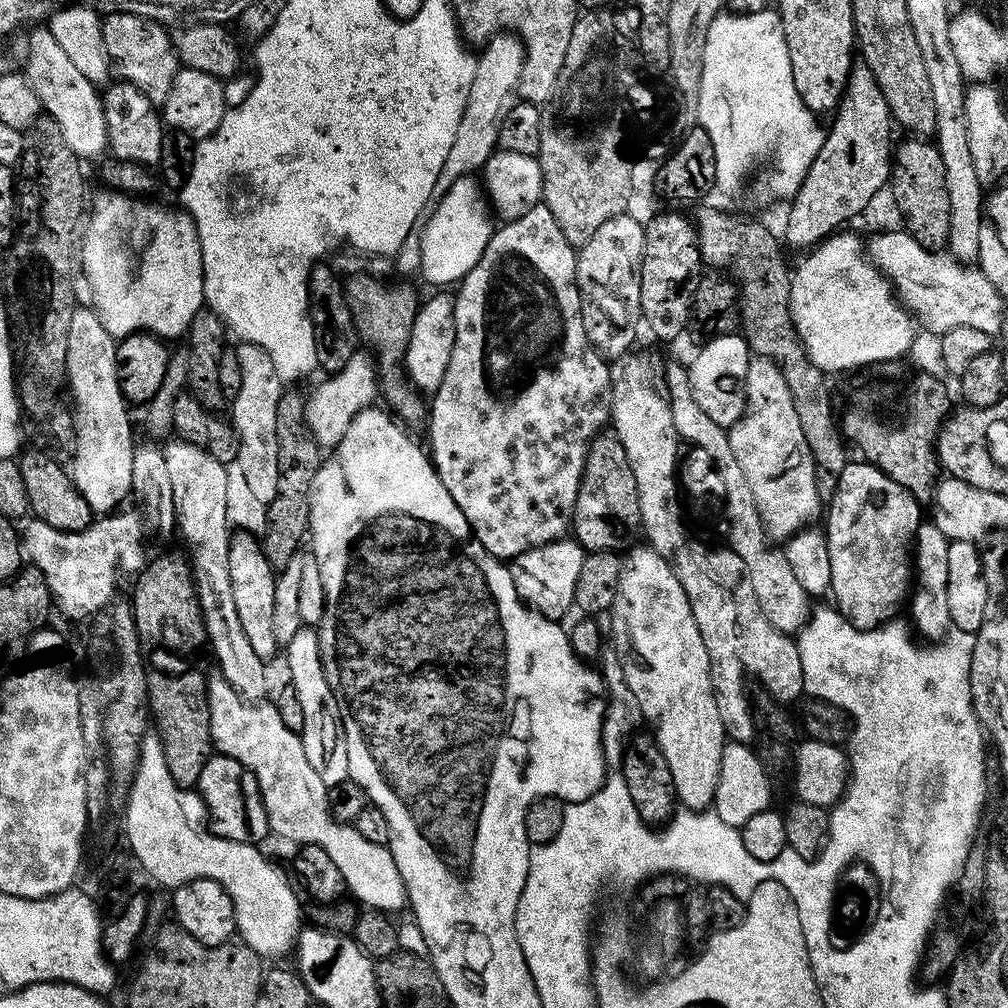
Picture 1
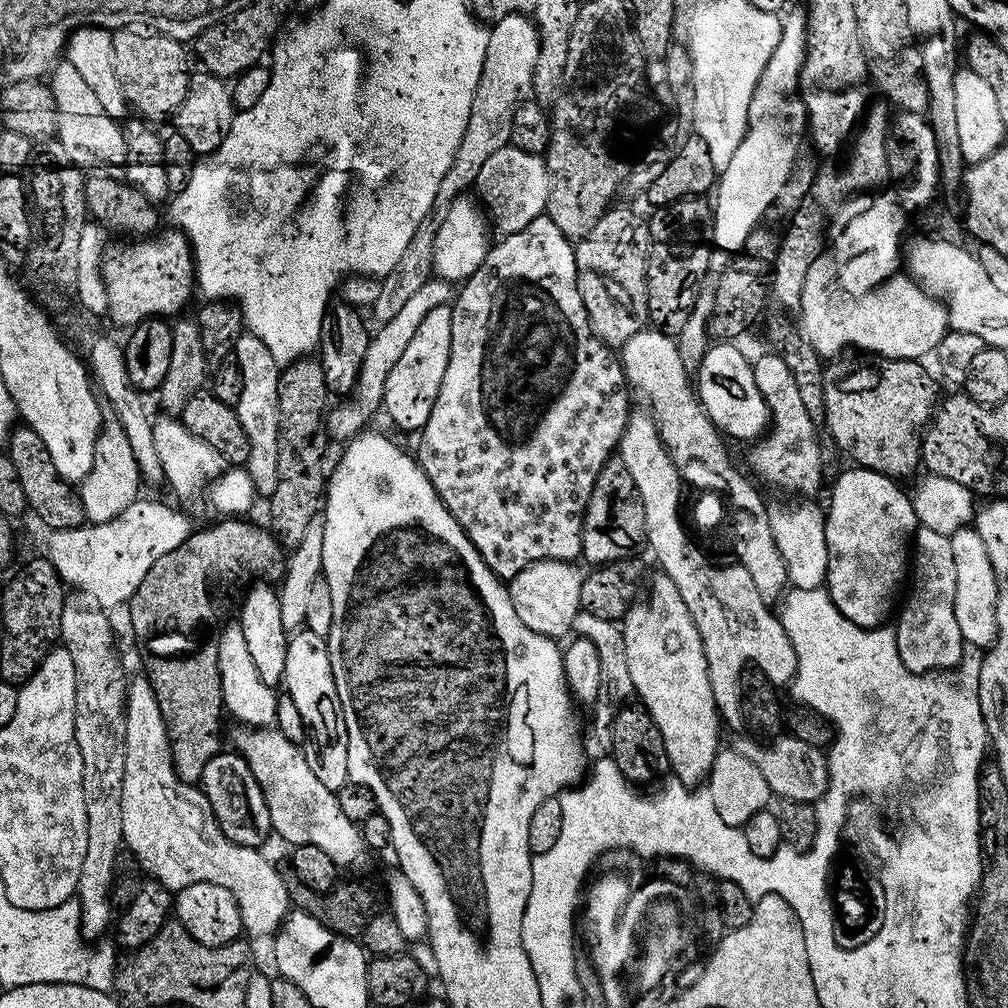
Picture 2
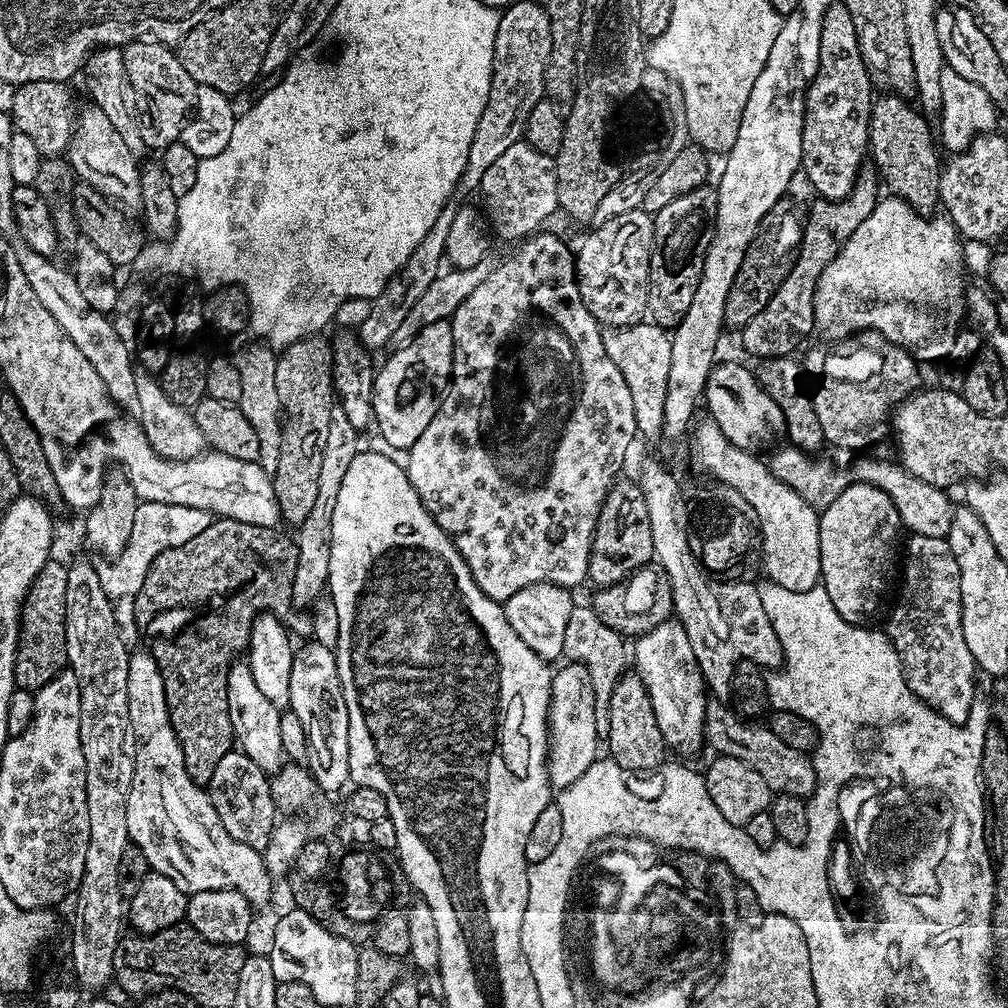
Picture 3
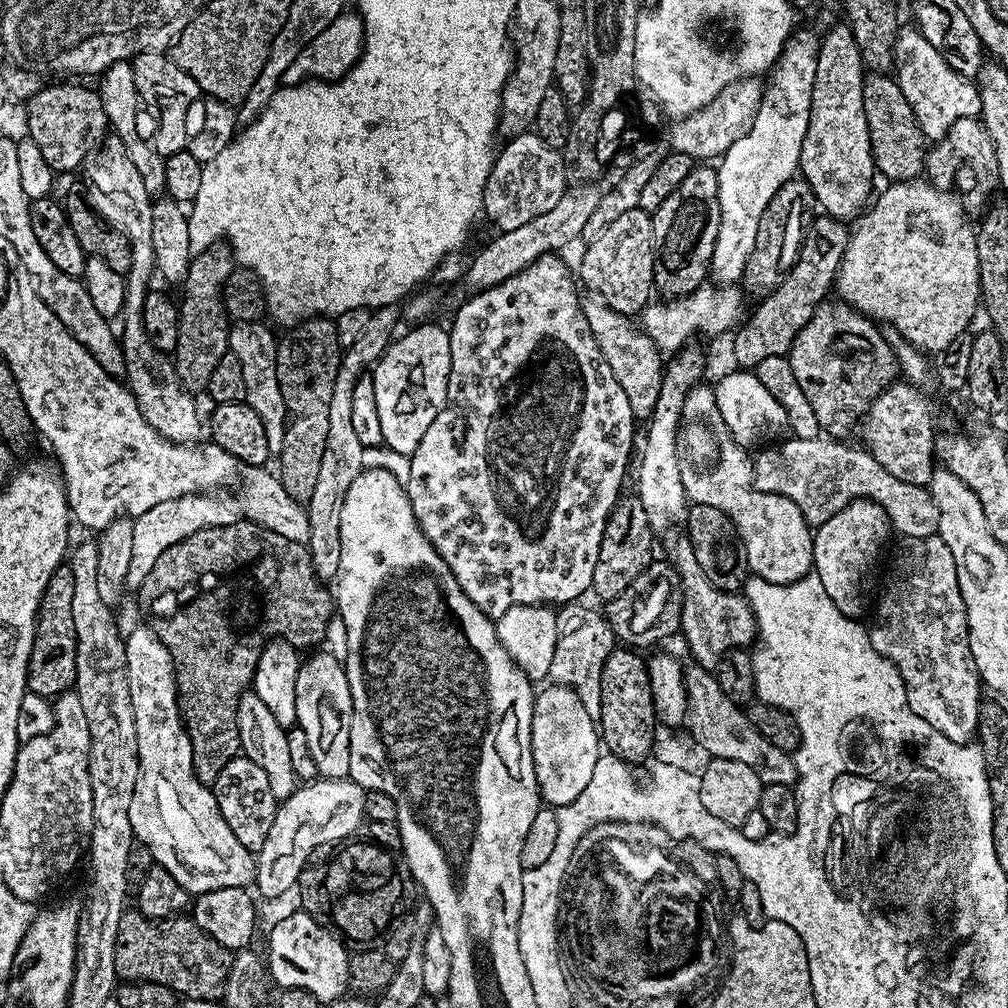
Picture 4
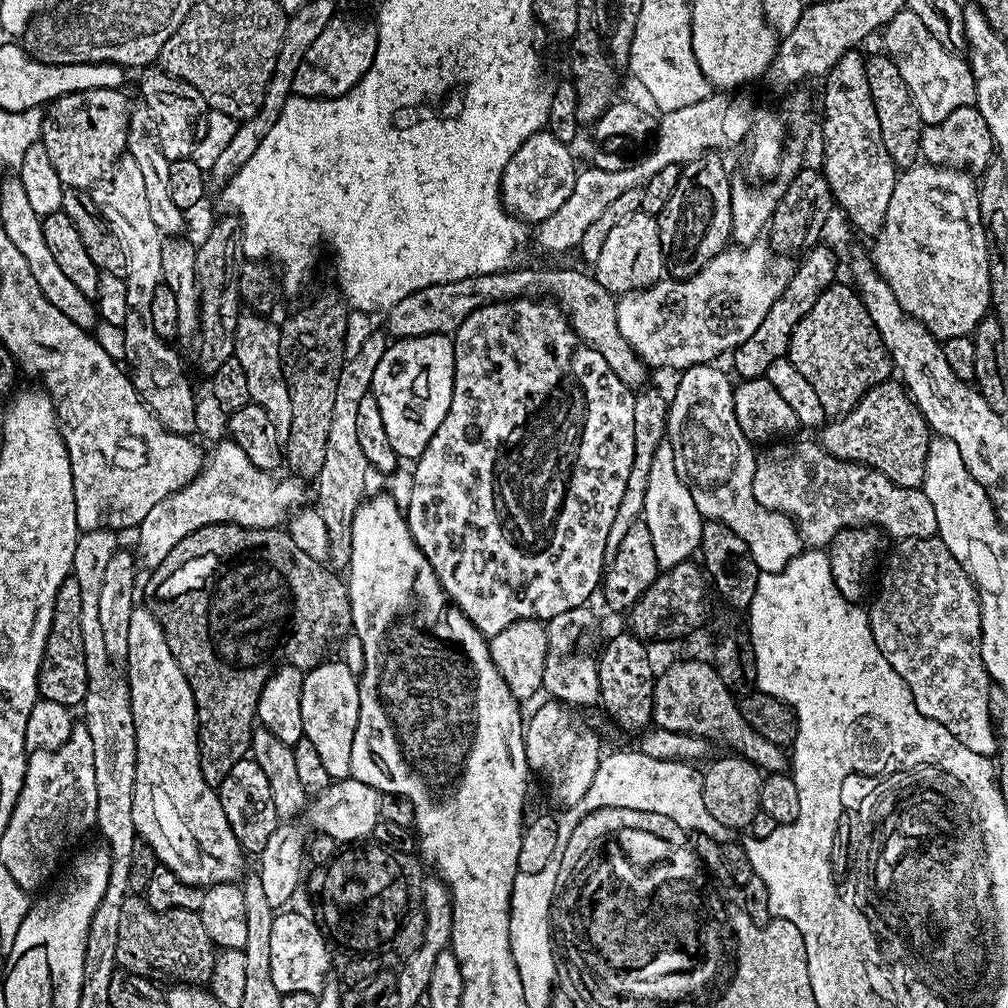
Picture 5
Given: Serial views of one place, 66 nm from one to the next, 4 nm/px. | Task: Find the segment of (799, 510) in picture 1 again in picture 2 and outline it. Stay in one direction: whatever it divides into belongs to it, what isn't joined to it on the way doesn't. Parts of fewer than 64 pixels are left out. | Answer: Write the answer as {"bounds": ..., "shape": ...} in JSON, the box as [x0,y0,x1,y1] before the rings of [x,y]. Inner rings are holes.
{"bounds":[748,355,820,492],"shape":[[[771,355],[755,357],[752,360],[754,382],[758,382],[758,390],[768,404],[770,427],[751,445],[753,448],[748,460],[752,463],[753,470],[766,483],[777,484],[784,492],[816,492],[820,488],[820,440],[816,437],[818,426],[812,421],[810,414],[806,414],[806,405],[803,404],[802,397],[798,394],[798,382],[794,374],[790,374],[790,366],[786,366],[783,356]]]}

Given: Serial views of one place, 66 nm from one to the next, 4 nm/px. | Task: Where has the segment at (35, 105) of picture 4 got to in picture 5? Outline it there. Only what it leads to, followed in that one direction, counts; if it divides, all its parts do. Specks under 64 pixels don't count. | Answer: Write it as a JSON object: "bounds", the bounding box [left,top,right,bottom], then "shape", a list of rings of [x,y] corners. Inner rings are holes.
{"bounds":[39,88,130,190],"shape":[[[119,88],[114,89],[90,89],[80,93],[70,93],[65,96],[57,98],[52,103],[49,103],[46,108],[46,115],[44,118],[44,125],[40,128],[39,143],[46,146],[46,154],[50,158],[50,162],[54,166],[54,171],[57,172],[58,178],[63,182],[65,188],[78,188],[81,190],[91,189],[91,184],[96,184],[106,173],[125,155],[128,147],[128,122],[130,113],[128,113],[128,100],[123,96],[124,92]]]}

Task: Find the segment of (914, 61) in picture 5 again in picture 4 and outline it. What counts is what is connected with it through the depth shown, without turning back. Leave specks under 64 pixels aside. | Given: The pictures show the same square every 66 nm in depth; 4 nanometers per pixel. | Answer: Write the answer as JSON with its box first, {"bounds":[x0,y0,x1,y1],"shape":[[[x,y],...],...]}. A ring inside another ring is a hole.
{"bounds":[893,27,980,142],"shape":[[[901,27],[897,31],[893,48],[894,72],[927,141],[937,142],[947,134],[956,120],[979,117],[980,89],[975,81],[958,74],[942,58],[942,54],[928,44],[928,39],[917,27],[911,27]]]}

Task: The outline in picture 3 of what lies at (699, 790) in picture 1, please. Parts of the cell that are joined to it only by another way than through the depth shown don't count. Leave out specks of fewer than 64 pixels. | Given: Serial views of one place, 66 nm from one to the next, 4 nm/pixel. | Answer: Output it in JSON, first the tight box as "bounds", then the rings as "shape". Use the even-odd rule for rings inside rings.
{"bounds":[634,618,710,756],"shape":[[[669,618],[661,624],[656,624],[635,637],[636,656],[634,652],[634,671],[642,678],[646,690],[650,694],[650,702],[654,702],[654,718],[658,718],[658,730],[662,730],[662,738],[669,749],[672,748],[682,755],[688,756],[691,752],[696,752],[701,747],[705,747],[704,738],[704,715],[710,703],[706,695],[706,685],[700,667],[694,656],[694,646],[690,646],[690,638],[686,636],[686,630],[679,620]]]}

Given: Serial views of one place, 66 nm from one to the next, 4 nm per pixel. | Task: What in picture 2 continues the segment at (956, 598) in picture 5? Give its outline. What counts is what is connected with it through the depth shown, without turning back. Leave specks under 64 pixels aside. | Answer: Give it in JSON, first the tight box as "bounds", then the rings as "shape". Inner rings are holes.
{"bounds":[894,527,966,674],"shape":[[[917,527],[914,537],[914,551],[910,556],[910,580],[912,589],[908,592],[908,601],[904,609],[895,617],[894,631],[896,645],[902,662],[911,672],[917,674],[936,674],[941,670],[952,670],[965,659],[966,645],[962,638],[962,630],[958,630],[958,618],[954,618],[954,586],[962,575],[961,569],[956,569],[956,548],[952,545],[952,536],[938,534],[938,530]]]}

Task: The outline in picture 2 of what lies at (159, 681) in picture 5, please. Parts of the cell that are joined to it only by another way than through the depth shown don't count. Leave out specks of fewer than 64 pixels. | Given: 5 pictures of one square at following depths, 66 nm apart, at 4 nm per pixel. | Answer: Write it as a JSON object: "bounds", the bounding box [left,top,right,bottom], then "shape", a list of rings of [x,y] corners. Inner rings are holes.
{"bounds":[122,678,290,936],"shape":[[[140,678],[127,685],[126,688],[126,715],[124,718],[124,757],[126,758],[126,770],[122,778],[122,830],[124,831],[124,844],[140,859],[142,867],[148,871],[147,875],[151,879],[157,880],[159,884],[164,885],[169,890],[179,890],[185,888],[187,884],[194,882],[214,882],[218,886],[226,886],[226,890],[230,890],[230,894],[234,894],[234,898],[240,907],[242,914],[242,922],[244,923],[244,932],[252,936],[266,935],[275,933],[280,925],[284,923],[285,916],[290,911],[290,901],[288,899],[288,891],[284,885],[284,876],[279,872],[270,861],[263,855],[263,851],[255,848],[247,848],[246,846],[238,846],[234,842],[230,842],[226,838],[226,834],[222,834],[222,830],[218,826],[218,822],[214,818],[214,814],[210,810],[210,802],[204,797],[203,791],[199,787],[182,782],[176,776],[176,771],[172,765],[172,747],[168,741],[168,727],[162,718],[162,710],[158,710],[158,698],[154,698],[154,690],[150,686],[150,682],[146,678]]]}

